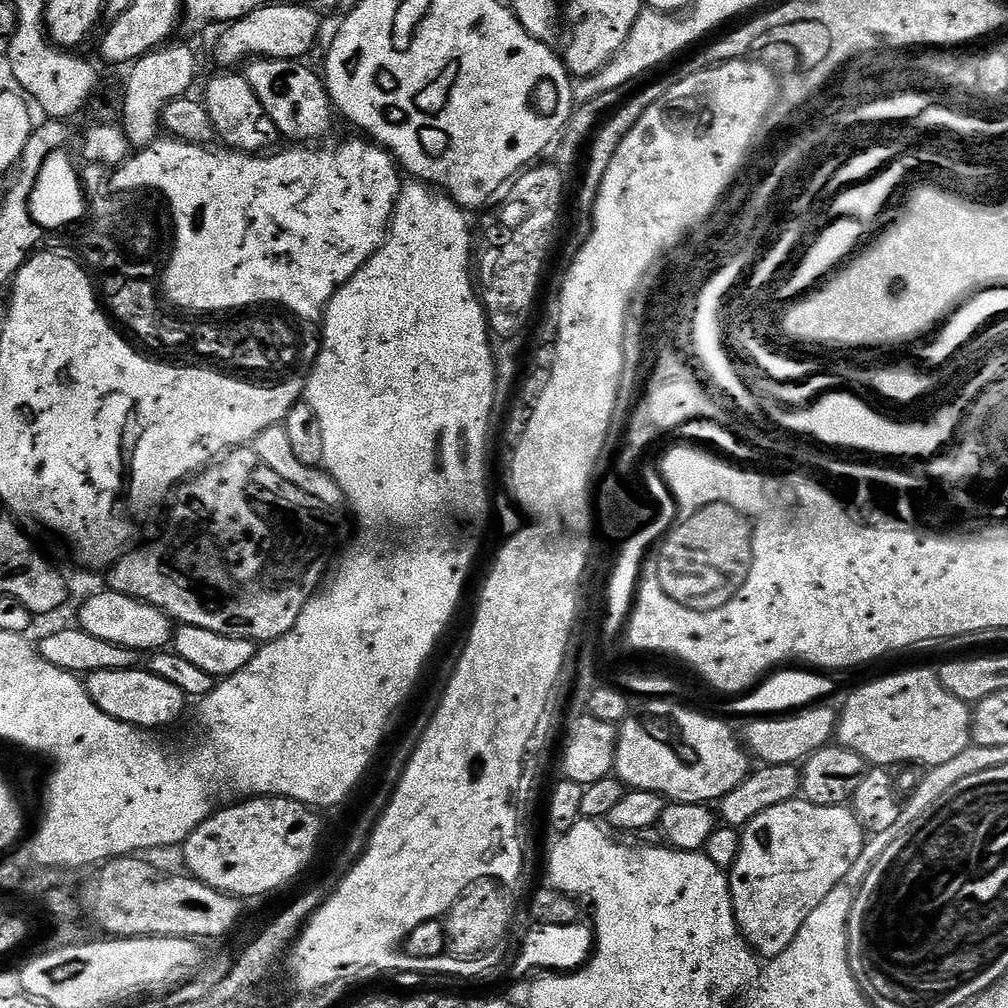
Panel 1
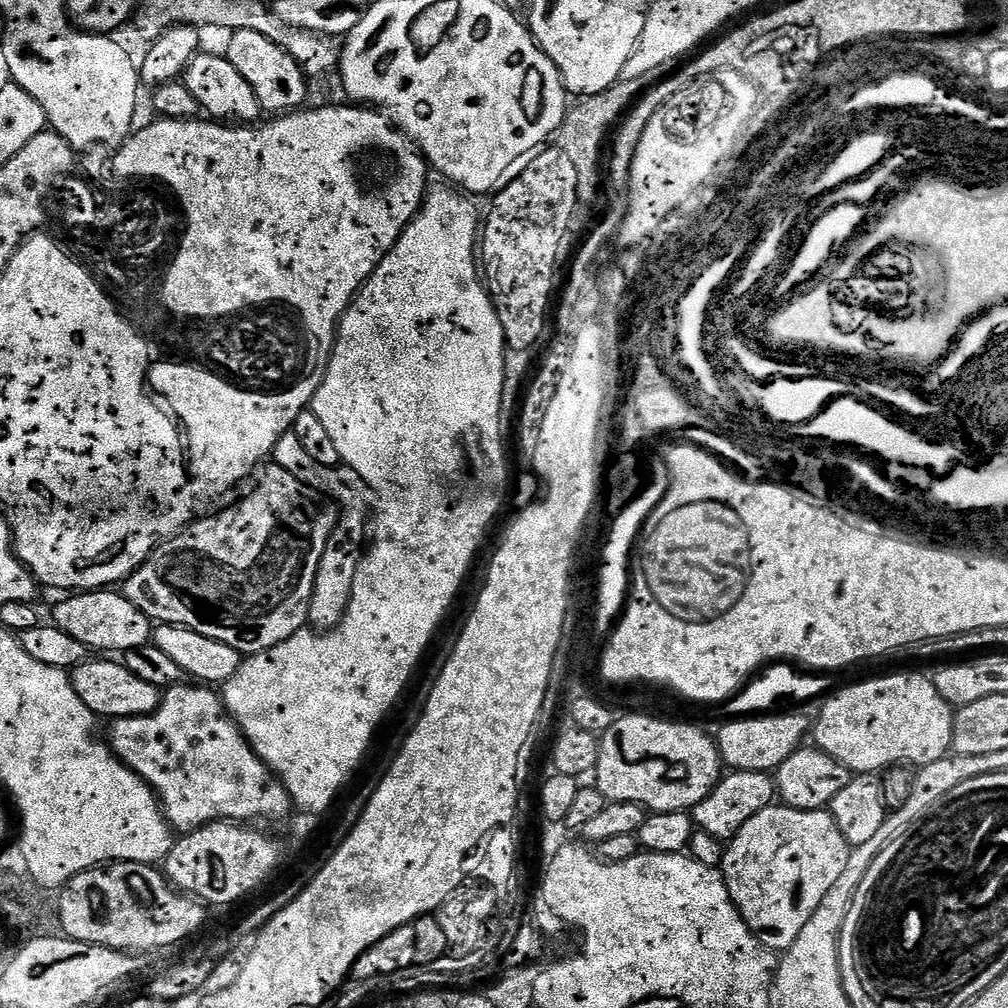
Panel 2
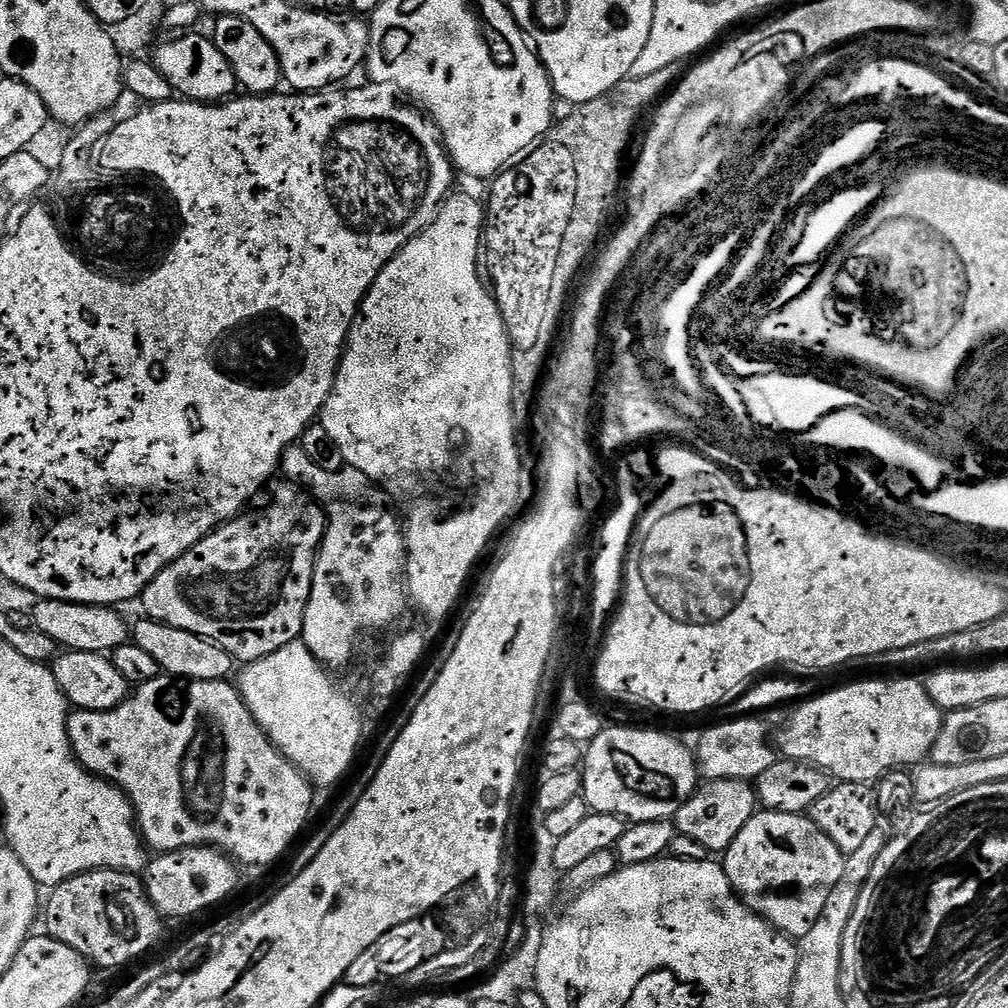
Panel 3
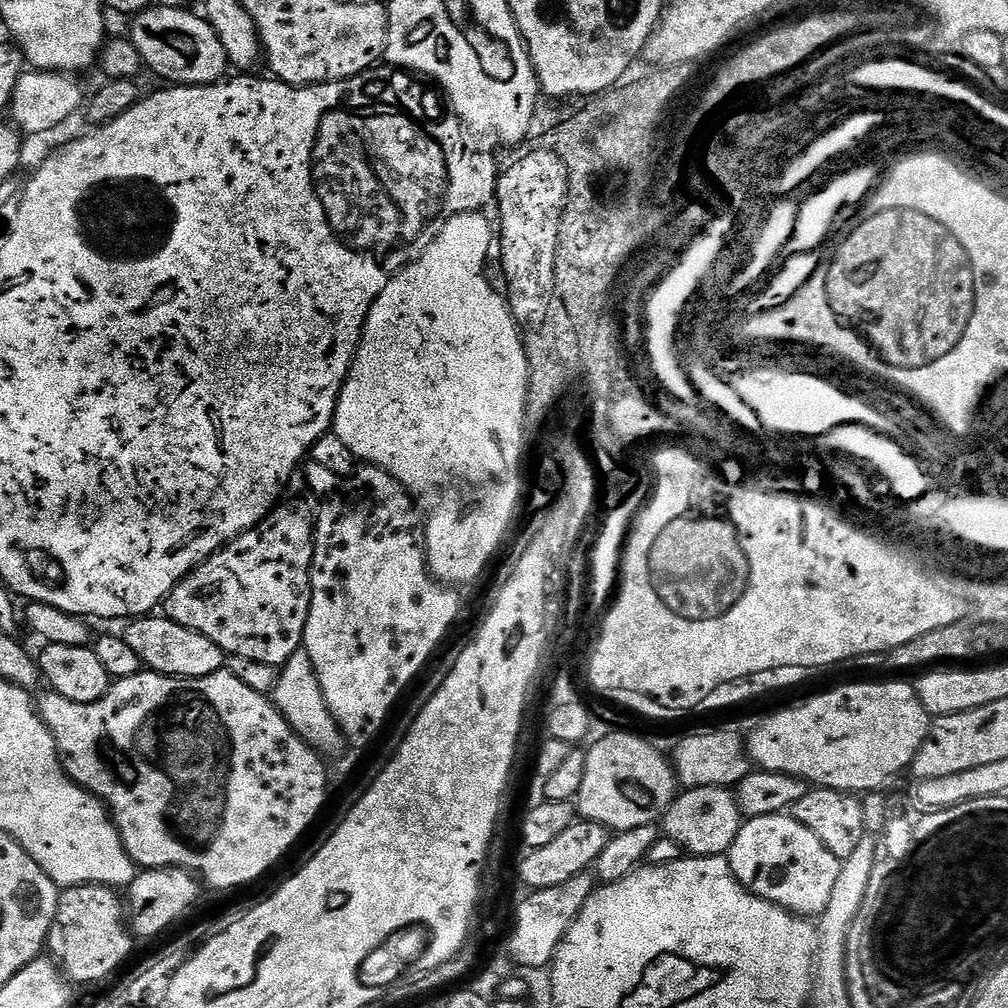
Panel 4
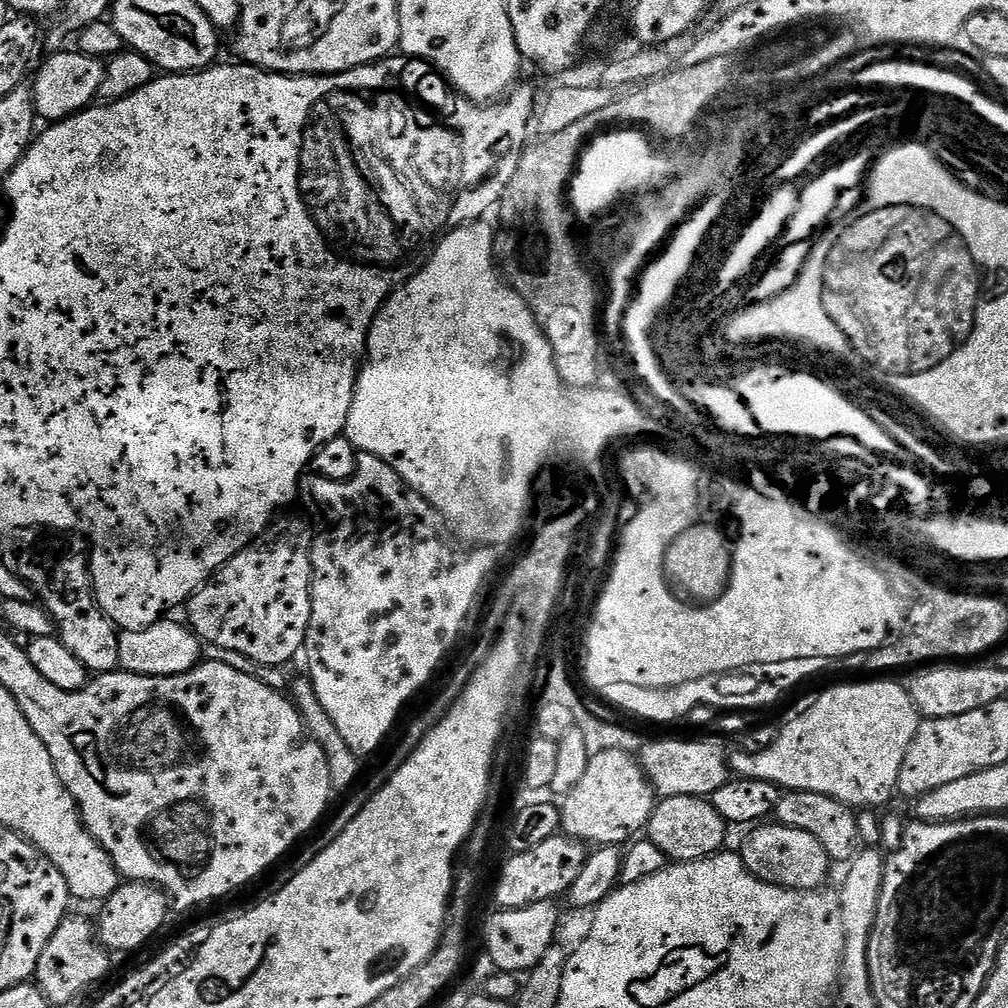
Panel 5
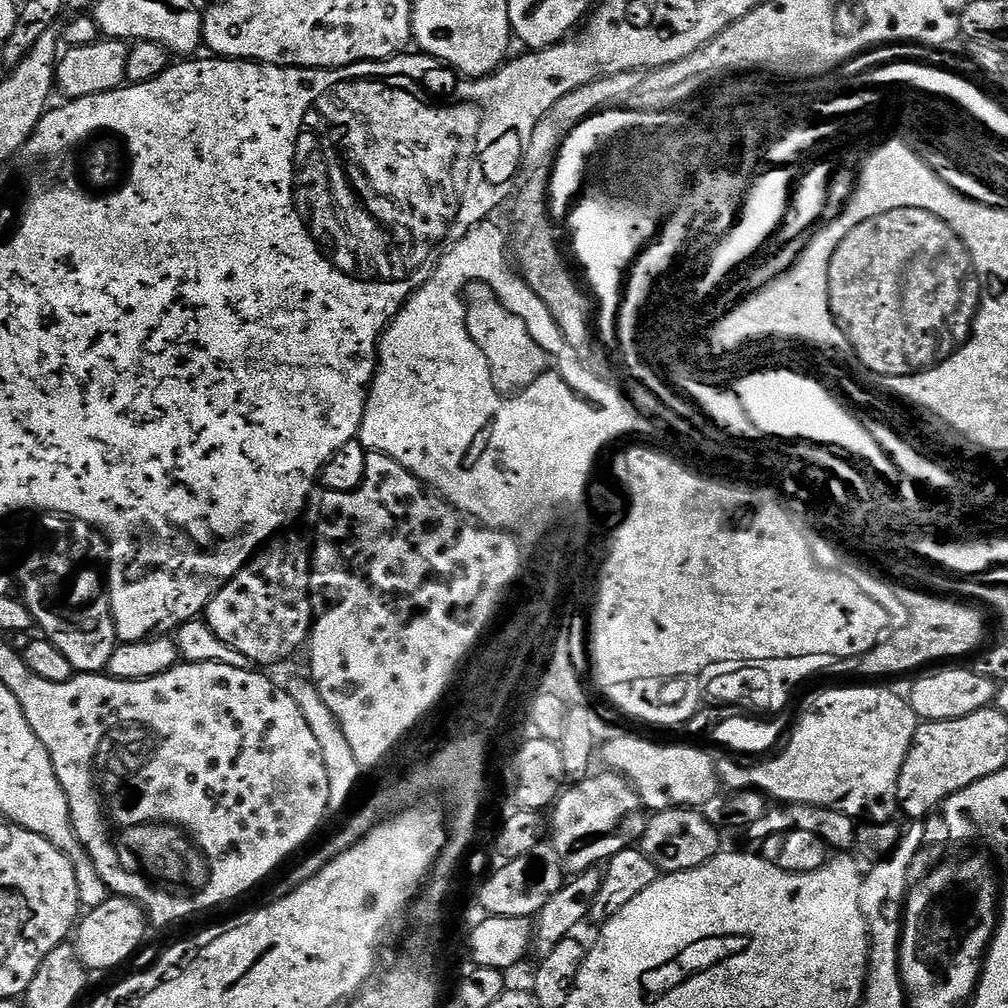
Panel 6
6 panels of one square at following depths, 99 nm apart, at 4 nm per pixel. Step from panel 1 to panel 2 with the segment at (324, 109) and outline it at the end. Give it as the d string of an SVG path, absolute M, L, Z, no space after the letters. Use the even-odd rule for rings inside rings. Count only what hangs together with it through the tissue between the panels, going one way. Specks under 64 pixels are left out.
M237 28L231 33L228 40L226 55L230 66L254 86L254 94L258 94L261 109L268 114L287 114L305 107L304 99L308 96L309 77L305 76L300 64L282 46L270 42L266 34L258 34L258 30Z

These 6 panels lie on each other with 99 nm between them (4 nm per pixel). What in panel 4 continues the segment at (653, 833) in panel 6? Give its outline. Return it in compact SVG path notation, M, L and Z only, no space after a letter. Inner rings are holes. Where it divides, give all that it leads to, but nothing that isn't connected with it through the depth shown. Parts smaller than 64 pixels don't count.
M702 786L677 795L662 817L662 832L692 856L722 856L731 850L734 838L738 838L741 823L740 807L729 789Z

